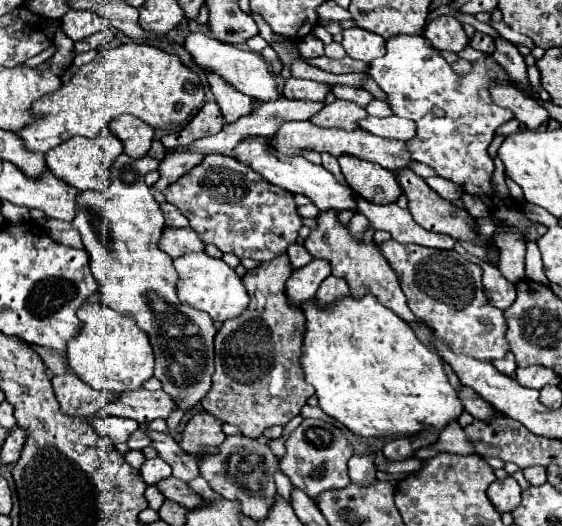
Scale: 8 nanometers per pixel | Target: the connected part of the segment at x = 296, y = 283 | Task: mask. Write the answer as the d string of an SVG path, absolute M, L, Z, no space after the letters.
M313 259L309 265L297 269L291 273L291 277L285 283L285 293L289 299L289 305L301 307L305 301L311 301L325 277L331 275L331 265L323 259Z

